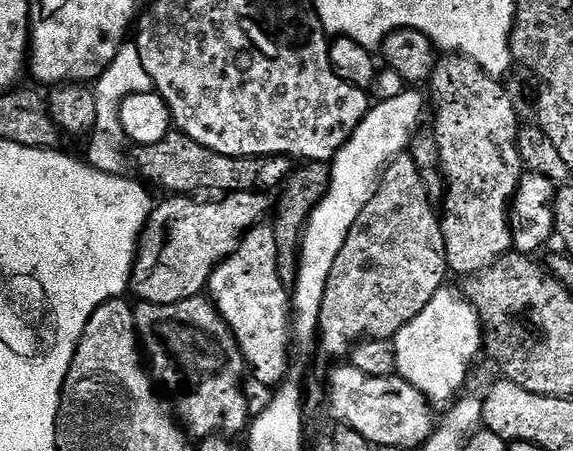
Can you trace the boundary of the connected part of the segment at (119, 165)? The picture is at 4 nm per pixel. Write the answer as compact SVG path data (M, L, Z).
M133 42L123 43L116 57L112 57L112 65L104 69L104 73L93 84L92 90L96 97L96 125L88 136L90 144L86 147L86 155L84 154L85 162L110 175L126 175L128 140L120 125L120 105L124 105L124 101L136 93L154 91L152 77L148 77L148 69L144 69L144 61L140 61L140 53Z

